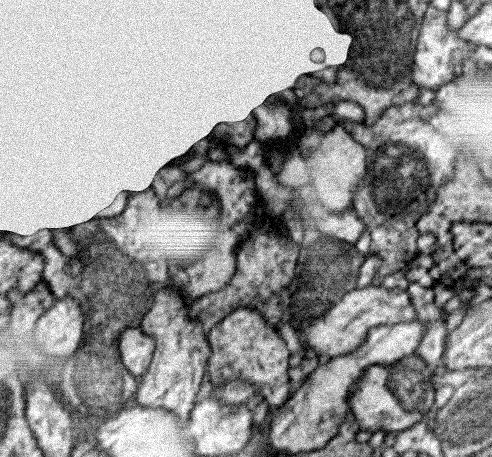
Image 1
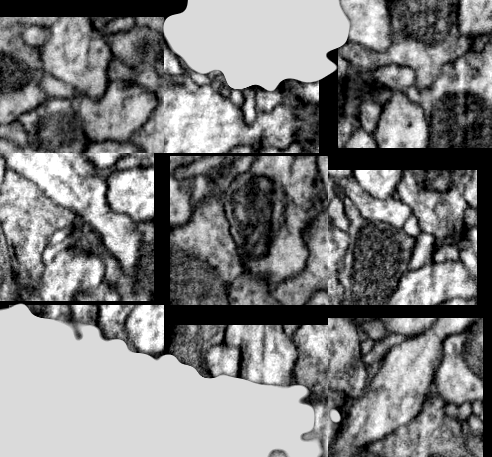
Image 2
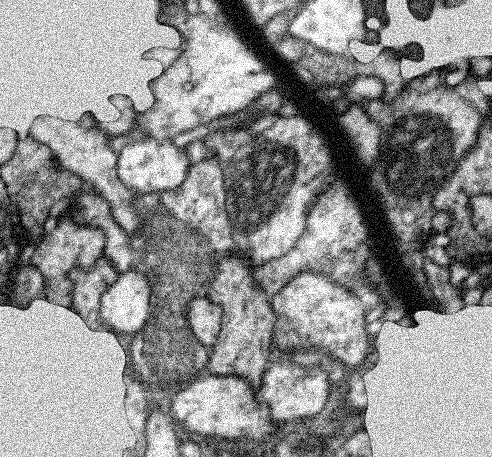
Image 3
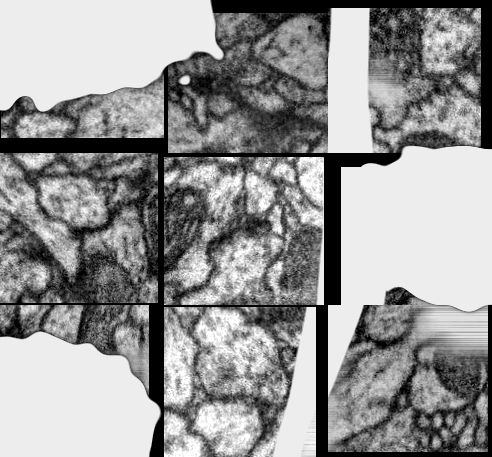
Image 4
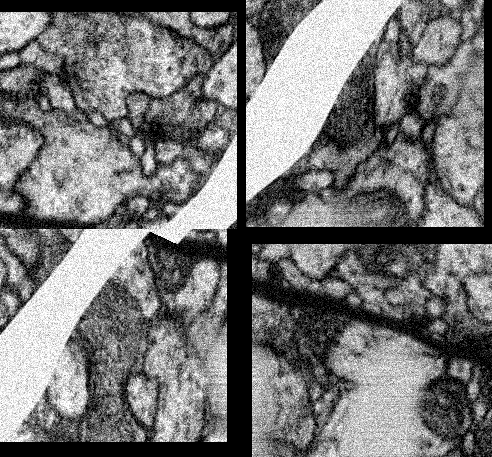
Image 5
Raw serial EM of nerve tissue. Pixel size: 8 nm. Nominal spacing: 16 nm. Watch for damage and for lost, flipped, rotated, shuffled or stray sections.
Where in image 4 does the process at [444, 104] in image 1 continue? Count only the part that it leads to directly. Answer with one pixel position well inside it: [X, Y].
[471, 82]

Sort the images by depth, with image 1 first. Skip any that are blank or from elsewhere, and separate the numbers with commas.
1, 3, 5, 2, 4

